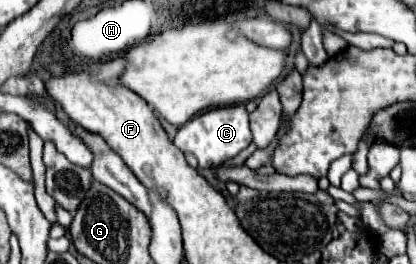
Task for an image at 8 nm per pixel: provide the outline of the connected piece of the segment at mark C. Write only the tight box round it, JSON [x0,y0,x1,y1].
[174,104,252,168]

